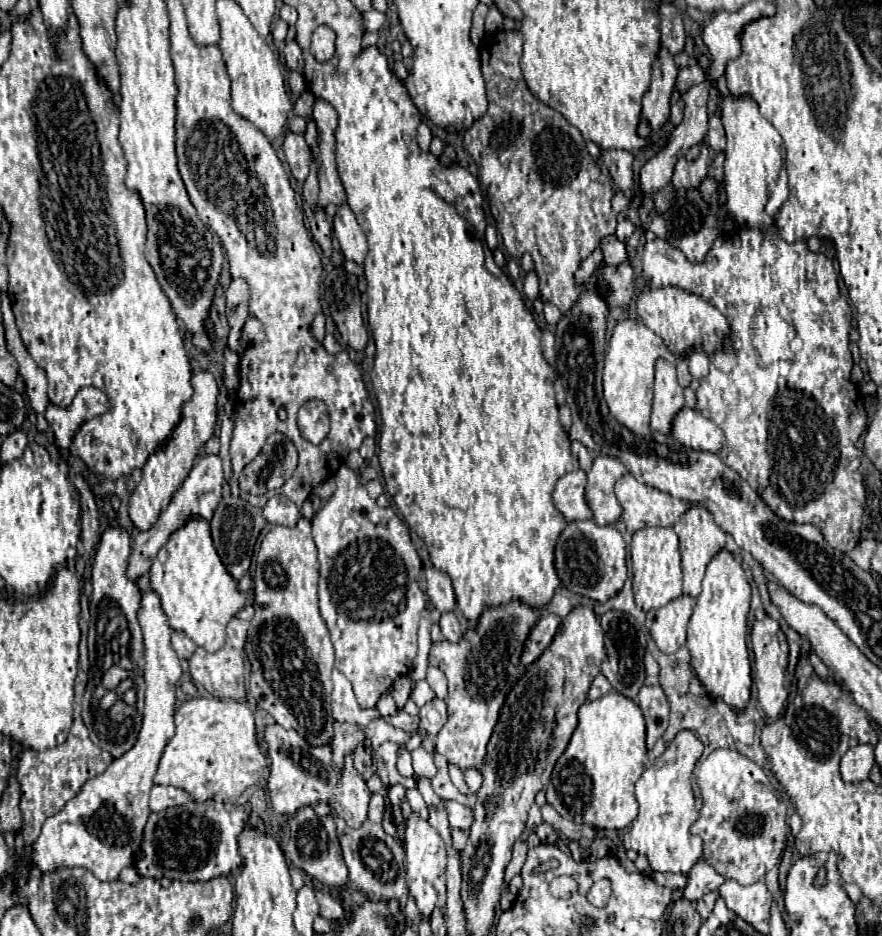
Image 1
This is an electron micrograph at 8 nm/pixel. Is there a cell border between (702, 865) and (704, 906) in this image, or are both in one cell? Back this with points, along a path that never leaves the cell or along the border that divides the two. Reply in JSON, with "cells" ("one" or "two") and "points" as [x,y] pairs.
{"cells":"two","points":[[694,903],[696,903],[697,900],[700,900],[705,894],[708,894],[712,891],[718,891]]}

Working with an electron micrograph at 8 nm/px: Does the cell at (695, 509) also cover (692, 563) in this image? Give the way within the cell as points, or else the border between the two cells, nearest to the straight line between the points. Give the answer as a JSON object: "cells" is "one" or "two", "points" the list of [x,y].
{"cells":"one","points":[[695,552]]}

